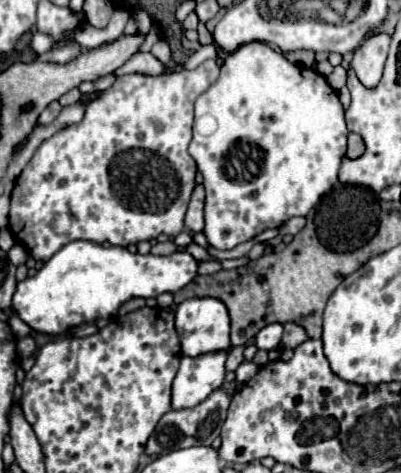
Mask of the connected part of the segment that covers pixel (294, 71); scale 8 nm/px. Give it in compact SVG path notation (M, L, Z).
M249 42L237 48L235 52L227 54L223 66L221 66L221 76L219 80L205 90L197 102L195 102L195 124L193 124L193 142L189 146L189 154L195 158L199 172L203 174L203 186L205 186L205 236L209 244L217 250L231 250L241 242L247 242L261 234L267 228L279 228L283 226L289 218L293 216L307 216L307 212L321 200L325 192L329 192L337 184L337 172L341 168L341 160L347 154L347 126L343 118L343 104L337 98L337 92L329 86L325 76L319 72L305 68L305 66L295 66L291 64L281 52L275 52L263 42Z

